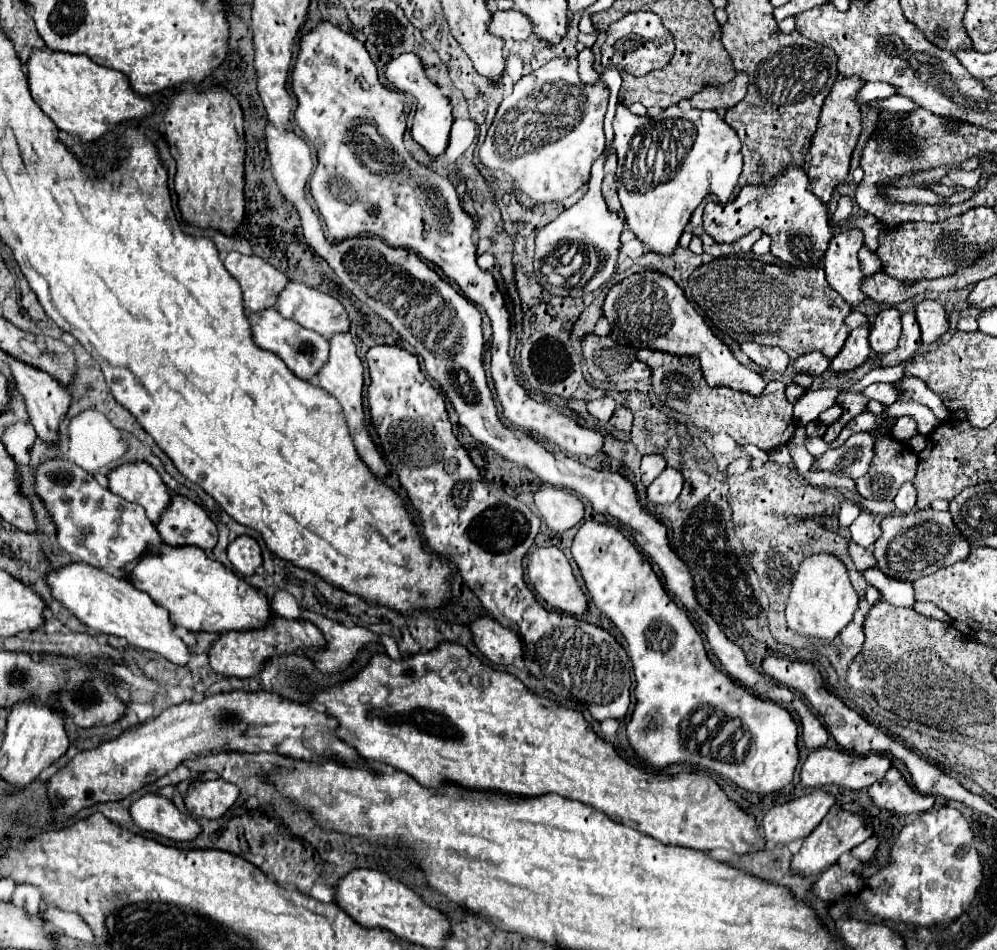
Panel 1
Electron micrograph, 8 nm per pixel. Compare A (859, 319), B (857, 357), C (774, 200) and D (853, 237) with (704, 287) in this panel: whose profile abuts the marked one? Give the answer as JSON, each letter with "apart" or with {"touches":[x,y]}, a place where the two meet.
{"A":{"touches":[844,320]},"B":{"touches":[842,346]},"C":{"touches":[804,268]},"D":{"touches":[834,290]}}

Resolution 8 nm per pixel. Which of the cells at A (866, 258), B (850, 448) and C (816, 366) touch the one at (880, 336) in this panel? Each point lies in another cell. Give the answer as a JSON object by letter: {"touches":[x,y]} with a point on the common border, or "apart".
{"A":"apart","B":"apart","C":"apart"}

